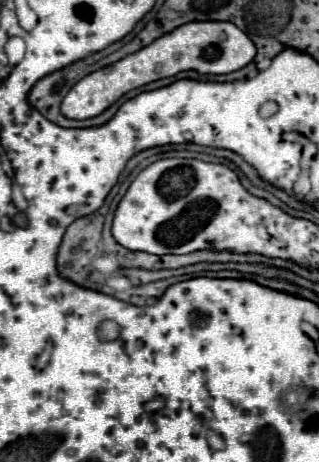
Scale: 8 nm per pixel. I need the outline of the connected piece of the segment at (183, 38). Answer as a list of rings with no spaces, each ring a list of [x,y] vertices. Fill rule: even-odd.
[[[192,21],[180,25],[178,29],[158,37],[158,41],[150,43],[146,49],[132,53],[110,67],[98,69],[84,79],[80,79],[64,97],[62,113],[70,119],[90,119],[106,111],[112,103],[116,103],[124,93],[138,89],[156,79],[172,77],[180,71],[194,69],[204,75],[224,75],[248,65],[256,55],[254,43],[248,39],[244,31],[240,31],[230,21]]]

